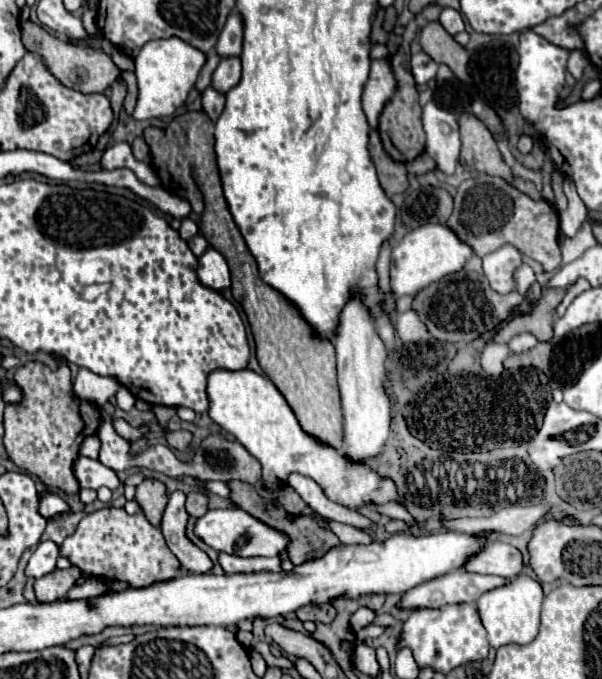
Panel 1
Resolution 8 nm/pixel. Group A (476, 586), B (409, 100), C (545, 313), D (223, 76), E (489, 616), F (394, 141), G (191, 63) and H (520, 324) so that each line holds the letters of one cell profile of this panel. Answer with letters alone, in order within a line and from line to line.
A
B F
C H
D
E
G

